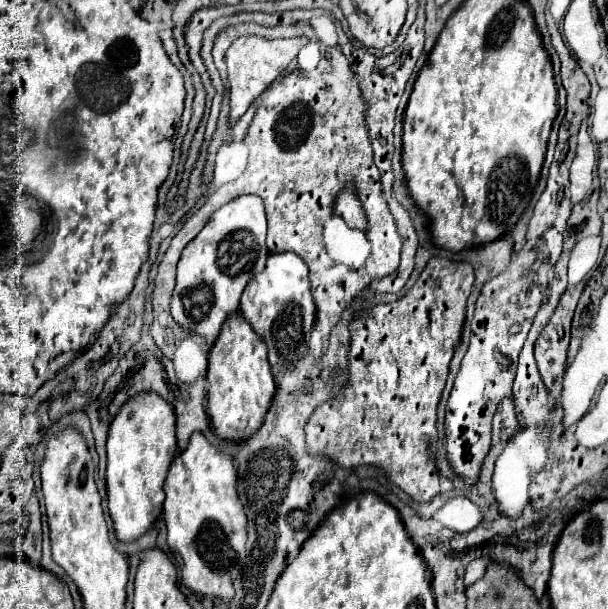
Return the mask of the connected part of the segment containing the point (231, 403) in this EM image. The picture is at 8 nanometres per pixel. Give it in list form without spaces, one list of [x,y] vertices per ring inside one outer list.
[[[236,312],[228,316],[208,360],[208,416],[218,438],[228,442],[244,442],[264,424],[264,416],[276,392],[274,376],[266,360],[266,346],[252,330],[248,320]]]

